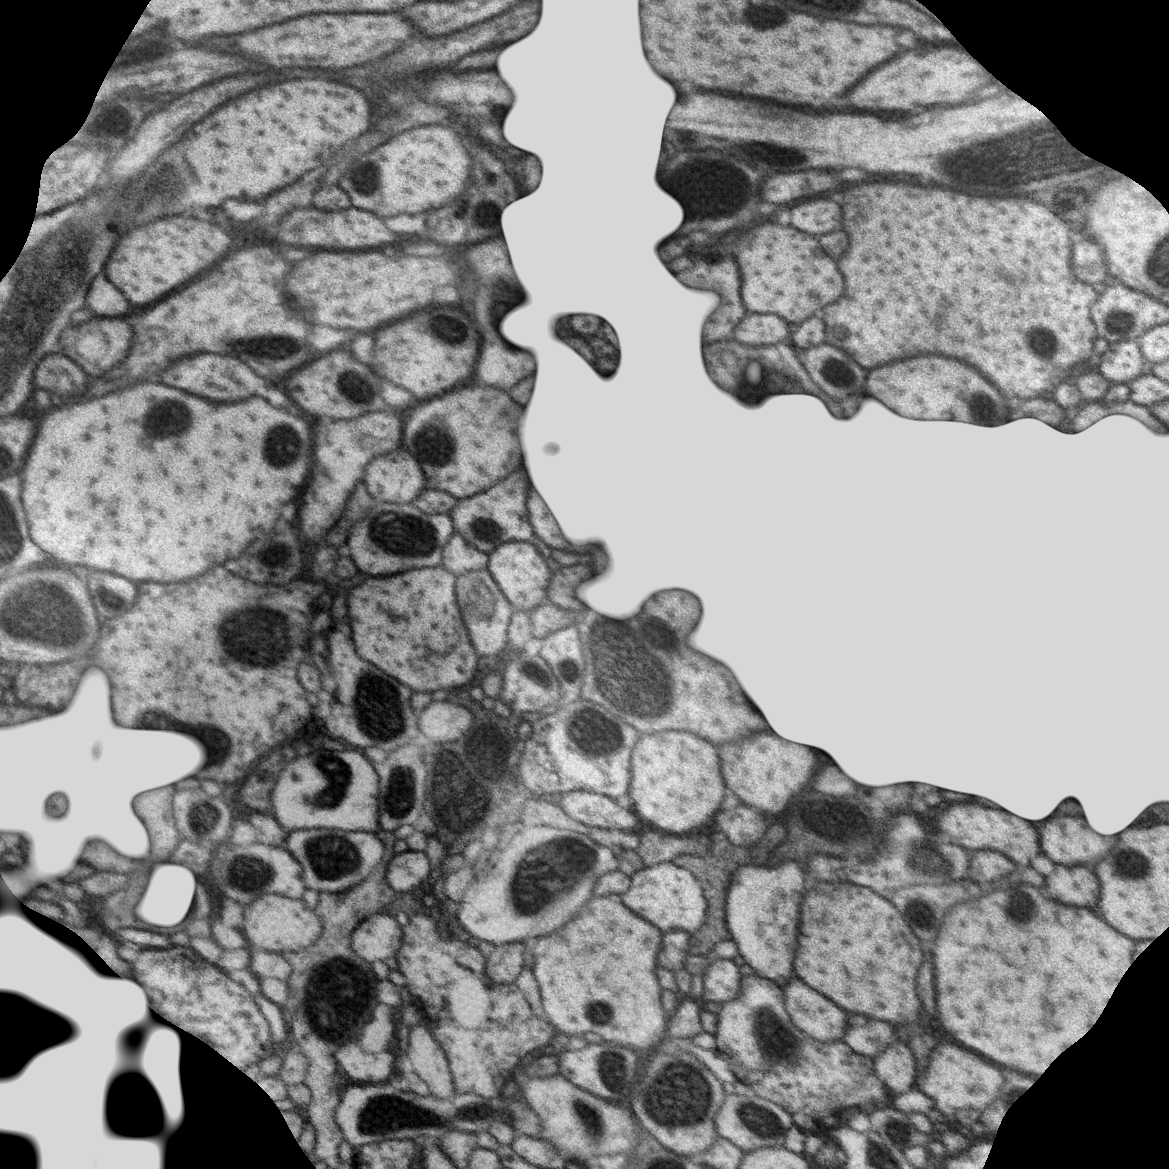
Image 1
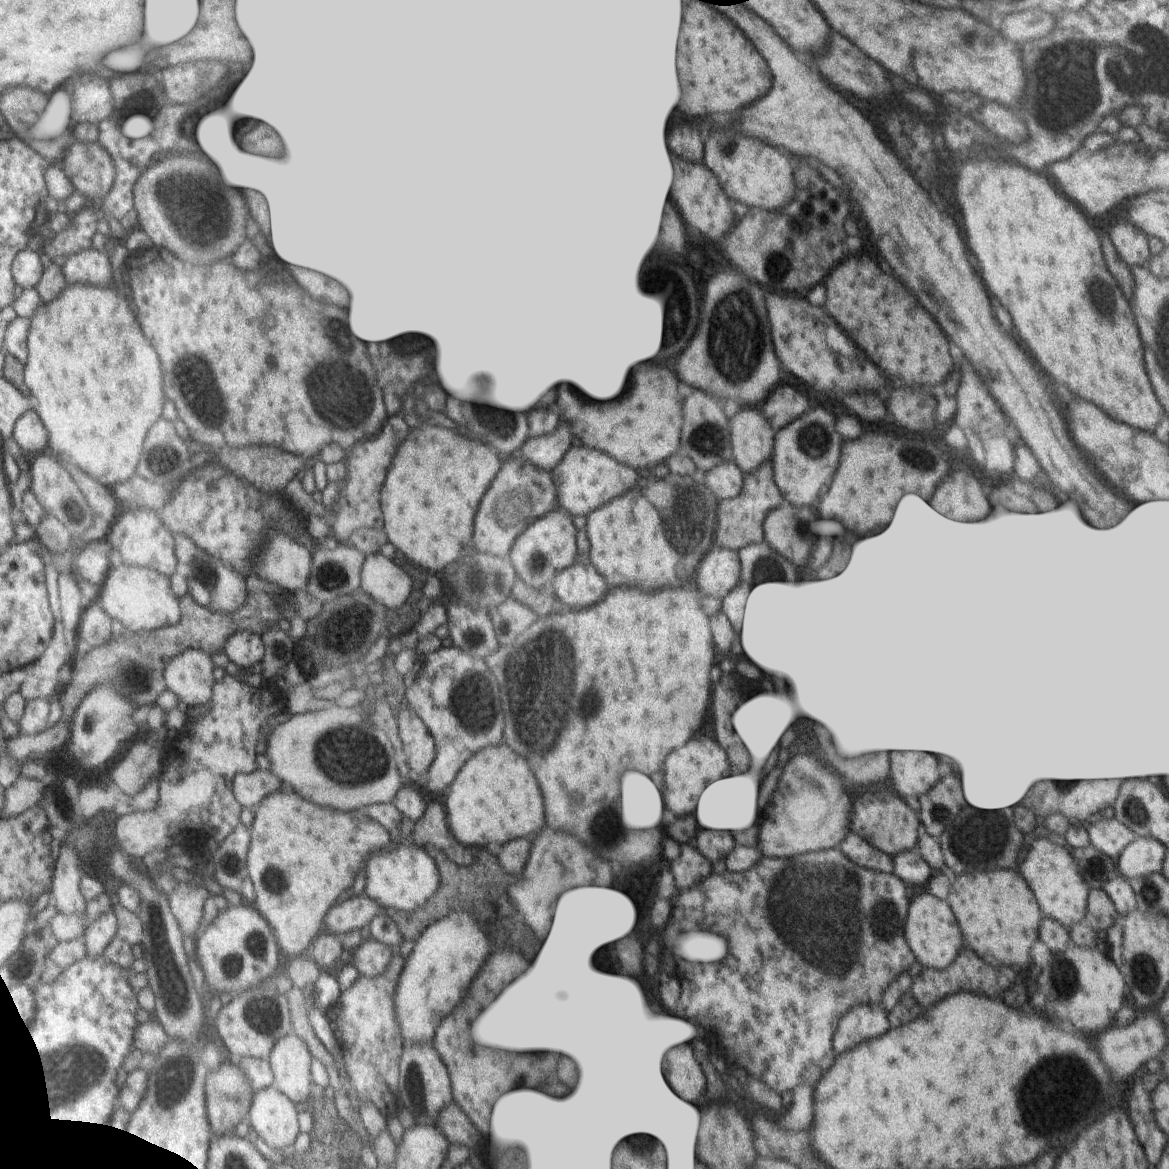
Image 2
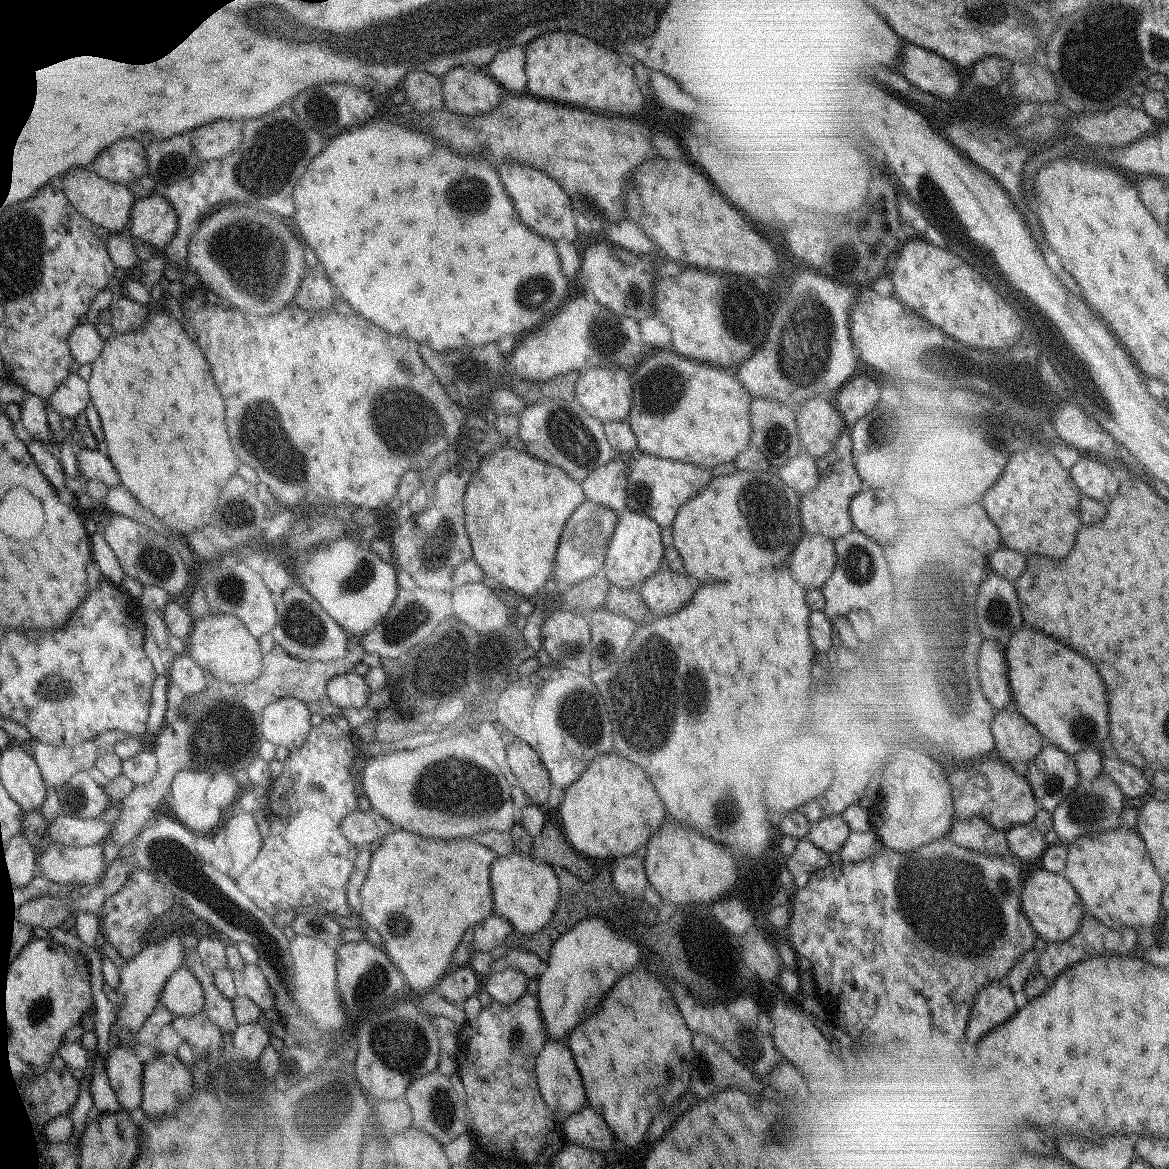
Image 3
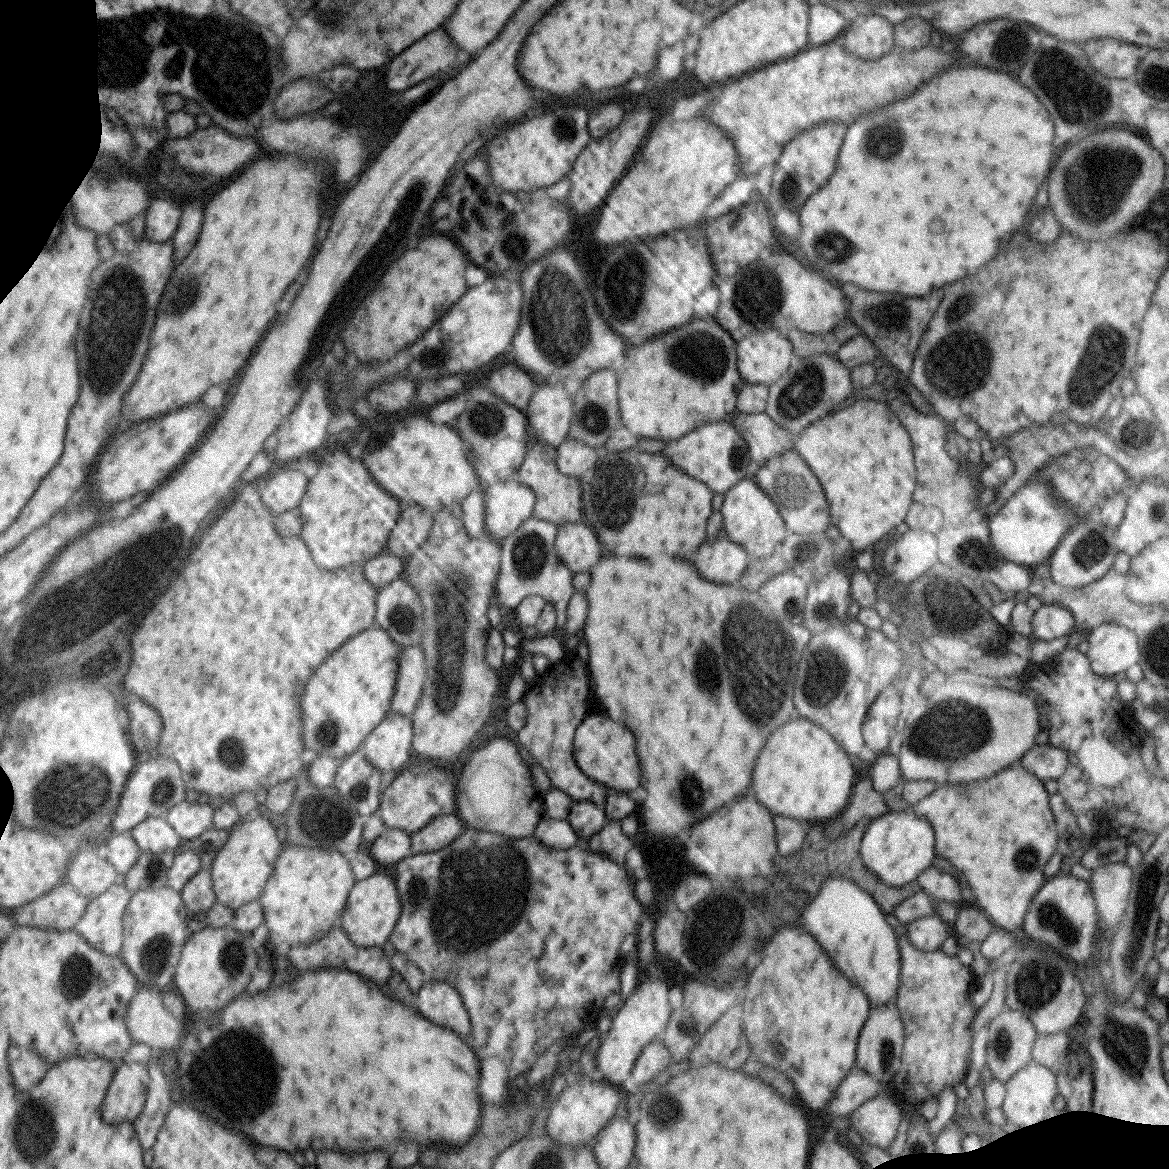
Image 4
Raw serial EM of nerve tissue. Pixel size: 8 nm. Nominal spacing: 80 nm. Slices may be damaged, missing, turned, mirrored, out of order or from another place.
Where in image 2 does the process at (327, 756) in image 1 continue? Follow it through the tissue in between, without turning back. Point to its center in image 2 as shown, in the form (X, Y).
(284, 562)

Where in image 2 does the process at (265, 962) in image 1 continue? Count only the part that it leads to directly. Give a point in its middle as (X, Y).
(95, 628)

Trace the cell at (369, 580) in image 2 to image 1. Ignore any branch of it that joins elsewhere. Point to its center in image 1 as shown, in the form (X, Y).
(442, 720)

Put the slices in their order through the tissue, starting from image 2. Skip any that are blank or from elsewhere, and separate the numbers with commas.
2, 4, 3, 1

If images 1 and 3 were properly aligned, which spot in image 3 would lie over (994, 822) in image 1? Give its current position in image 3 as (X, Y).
(821, 1047)

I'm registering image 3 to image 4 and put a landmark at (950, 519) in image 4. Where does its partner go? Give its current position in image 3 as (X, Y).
(436, 578)

